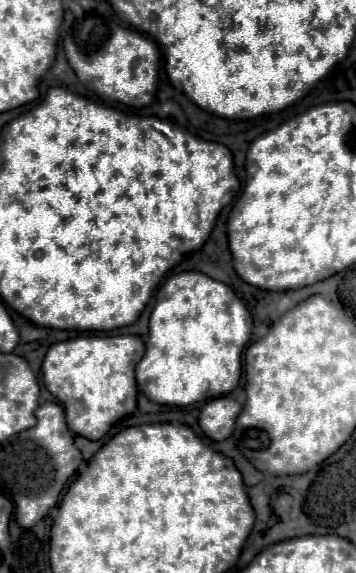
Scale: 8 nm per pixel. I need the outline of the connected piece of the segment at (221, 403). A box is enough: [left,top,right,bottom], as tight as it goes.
[199,397,241,441]

